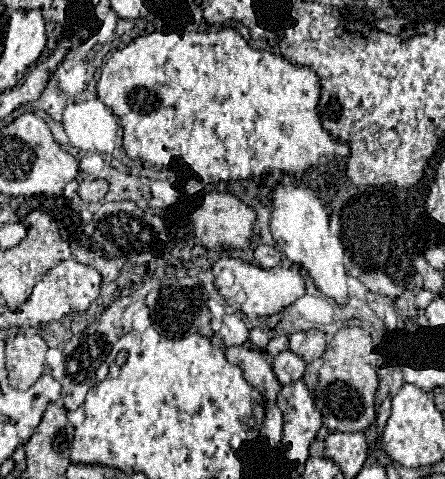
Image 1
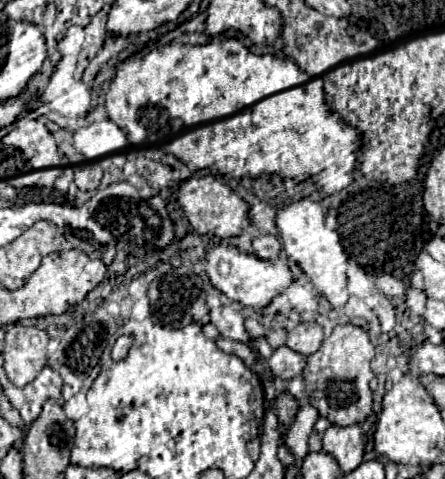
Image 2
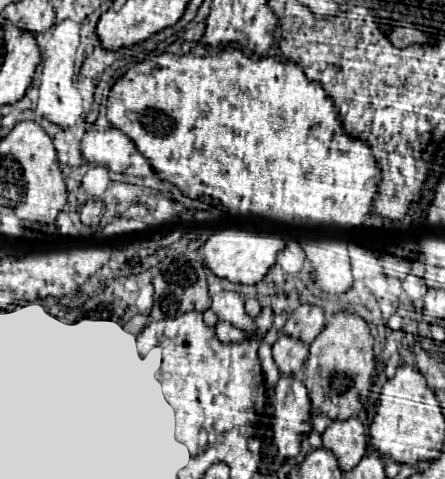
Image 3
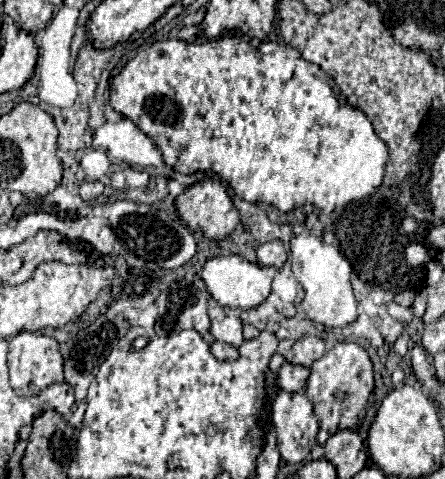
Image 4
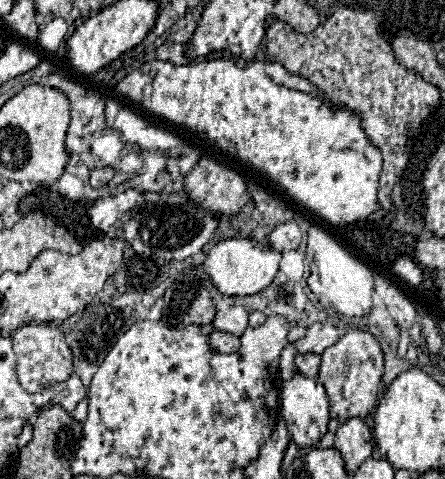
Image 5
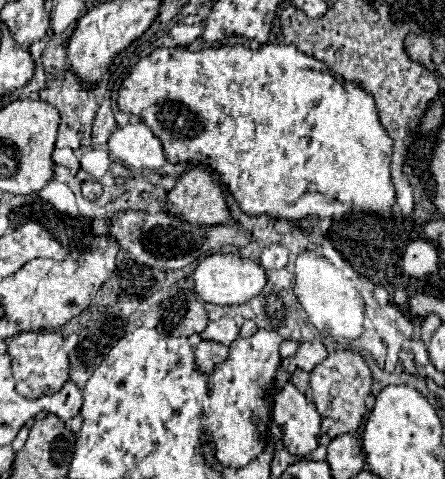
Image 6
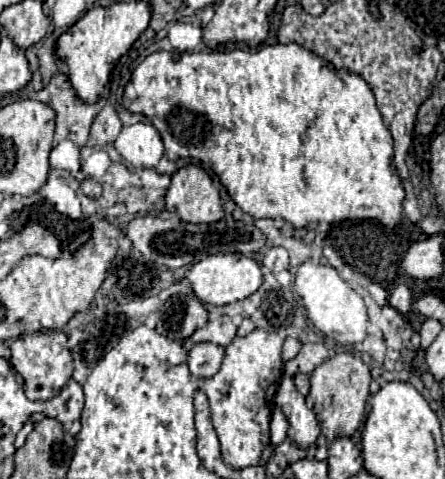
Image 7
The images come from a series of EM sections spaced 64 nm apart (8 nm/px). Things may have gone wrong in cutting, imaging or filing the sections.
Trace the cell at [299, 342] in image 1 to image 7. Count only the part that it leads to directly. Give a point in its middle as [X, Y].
[313, 354]

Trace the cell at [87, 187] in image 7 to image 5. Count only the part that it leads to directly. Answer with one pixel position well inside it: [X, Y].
[101, 178]

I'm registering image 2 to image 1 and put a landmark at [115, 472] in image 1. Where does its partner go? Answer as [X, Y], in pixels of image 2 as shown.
[114, 467]

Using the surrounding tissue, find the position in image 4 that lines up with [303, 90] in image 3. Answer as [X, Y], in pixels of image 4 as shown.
[302, 75]

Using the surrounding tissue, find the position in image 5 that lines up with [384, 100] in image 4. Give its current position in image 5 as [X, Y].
[376, 111]

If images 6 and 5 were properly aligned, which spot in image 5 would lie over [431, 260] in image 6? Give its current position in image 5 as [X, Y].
[418, 279]

